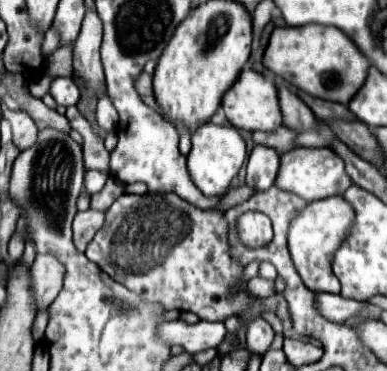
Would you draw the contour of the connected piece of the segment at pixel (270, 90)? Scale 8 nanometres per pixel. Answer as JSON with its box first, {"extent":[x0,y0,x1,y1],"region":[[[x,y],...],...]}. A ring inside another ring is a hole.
{"extent":[221,69,283,131],"region":[[[243,69],[233,89],[229,89],[223,97],[221,109],[225,111],[229,123],[243,131],[273,131],[283,125],[281,119],[281,107],[277,99],[277,85],[273,79],[267,79],[263,73],[257,73],[253,69]]]}

